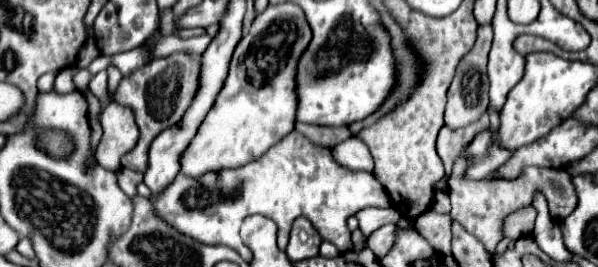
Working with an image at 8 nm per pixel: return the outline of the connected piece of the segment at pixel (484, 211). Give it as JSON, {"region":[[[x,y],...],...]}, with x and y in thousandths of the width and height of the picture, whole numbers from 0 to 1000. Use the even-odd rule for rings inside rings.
{"region":[[[763,599],[759,629],[756,629],[756,674],[749,682],[753,734],[756,734],[756,824],[766,824],[786,876],[799,884],[819,940],[828,940],[833,906],[839,899],[836,861],[839,861],[843,816],[863,787],[890,772],[890,742],[896,719],[910,727],[916,779],[920,779],[920,809],[930,831],[946,816],[967,764],[957,659],[946,637],[883,625],[876,629],[870,674],[779,674],[779,667],[773,667],[773,644],[783,622],[786,622],[783,599]],[[926,689],[933,704],[926,704]]]}

